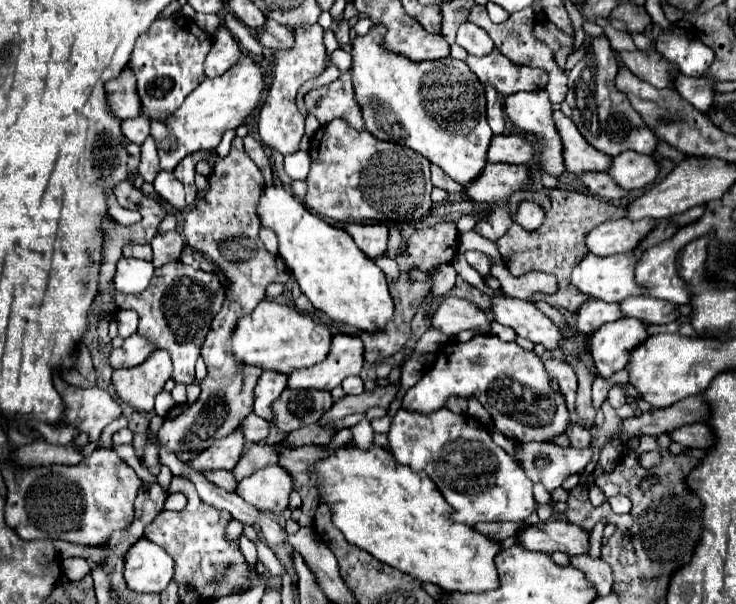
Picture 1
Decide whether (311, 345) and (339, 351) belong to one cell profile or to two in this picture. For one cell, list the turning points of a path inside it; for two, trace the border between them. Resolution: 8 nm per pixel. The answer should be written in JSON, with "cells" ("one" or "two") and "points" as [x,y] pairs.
{"cells":"two","points":[[288,375],[299,369],[310,368],[310,366],[323,362],[329,356],[334,332]]}

